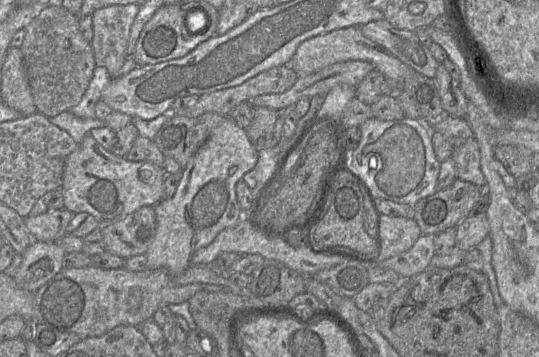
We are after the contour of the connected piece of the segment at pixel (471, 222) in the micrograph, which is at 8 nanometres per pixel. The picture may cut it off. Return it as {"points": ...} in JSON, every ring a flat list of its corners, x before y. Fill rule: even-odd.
{"points":[[474,211,456,226,455,247,468,251,490,235,490,225,483,211]]}

